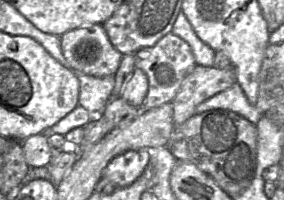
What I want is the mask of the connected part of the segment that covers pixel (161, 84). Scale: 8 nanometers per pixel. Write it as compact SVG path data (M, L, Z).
M173 32L166 34L153 47L140 49L134 55L135 67L146 73L149 83L143 110L171 103L177 95L184 78L197 65L190 45Z

